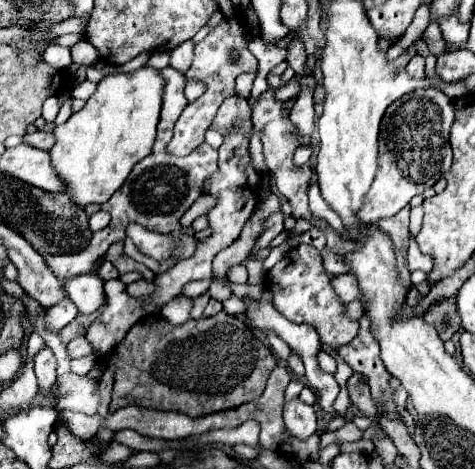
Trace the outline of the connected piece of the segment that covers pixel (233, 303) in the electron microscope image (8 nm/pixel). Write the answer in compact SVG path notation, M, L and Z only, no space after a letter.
M231 295L229 299L223 301L223 309L231 315L239 315L243 311L243 301L237 297L237 295Z

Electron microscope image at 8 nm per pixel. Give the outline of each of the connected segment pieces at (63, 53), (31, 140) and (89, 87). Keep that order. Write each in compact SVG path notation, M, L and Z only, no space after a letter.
M51 45L45 49L43 53L43 63L51 65L53 69L67 69L73 61L71 61L71 49L69 47L59 47L59 45Z
M35 131L35 133L23 135L23 141L25 141L27 145L31 145L31 147L49 151L49 149L55 145L55 135L49 133L49 131Z
M83 81L81 85L77 85L73 91L71 91L71 97L75 97L75 99L89 99L93 93L95 93L95 83L91 83L91 81Z

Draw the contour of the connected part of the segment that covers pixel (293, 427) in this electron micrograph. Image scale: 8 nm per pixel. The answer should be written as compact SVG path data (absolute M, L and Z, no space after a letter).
M293 399L293 401L285 403L283 423L285 423L285 429L301 441L309 439L317 431L317 421L315 421L313 407L301 403L299 399Z

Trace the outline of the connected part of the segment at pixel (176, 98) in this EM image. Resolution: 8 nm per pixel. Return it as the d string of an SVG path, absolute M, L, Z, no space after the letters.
M165 67L165 69L161 69L161 75L165 79L165 93L163 93L163 109L161 109L161 121L157 125L157 139L155 139L155 145L153 145L153 153L147 155L143 161L139 161L133 167L133 171L129 173L127 181L121 185L121 189L115 191L111 195L111 199L101 205L101 209L111 215L111 223L105 229L93 233L89 245L83 251L71 253L71 255L45 255L43 257L45 265L61 281L71 277L71 275L91 273L93 263L105 255L109 245L113 241L125 239L125 229L127 229L129 223L139 223L139 225L143 225L151 231L159 231L159 233L181 229L179 227L179 217L201 195L207 175L213 175L217 171L217 149L213 149L207 143L201 143L187 157L173 157L167 151L167 145L173 137L173 127L175 127L181 111L185 109L187 99L183 95L185 77L179 71L175 71L173 67Z

